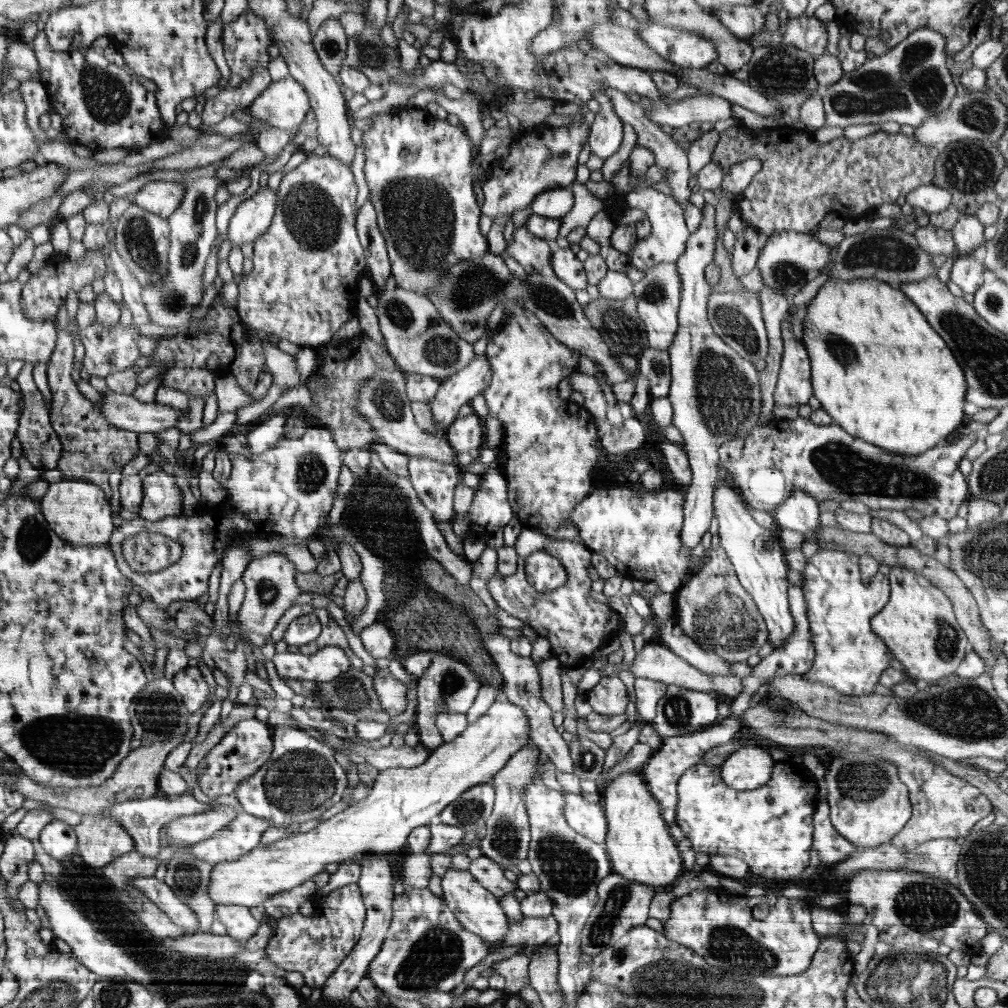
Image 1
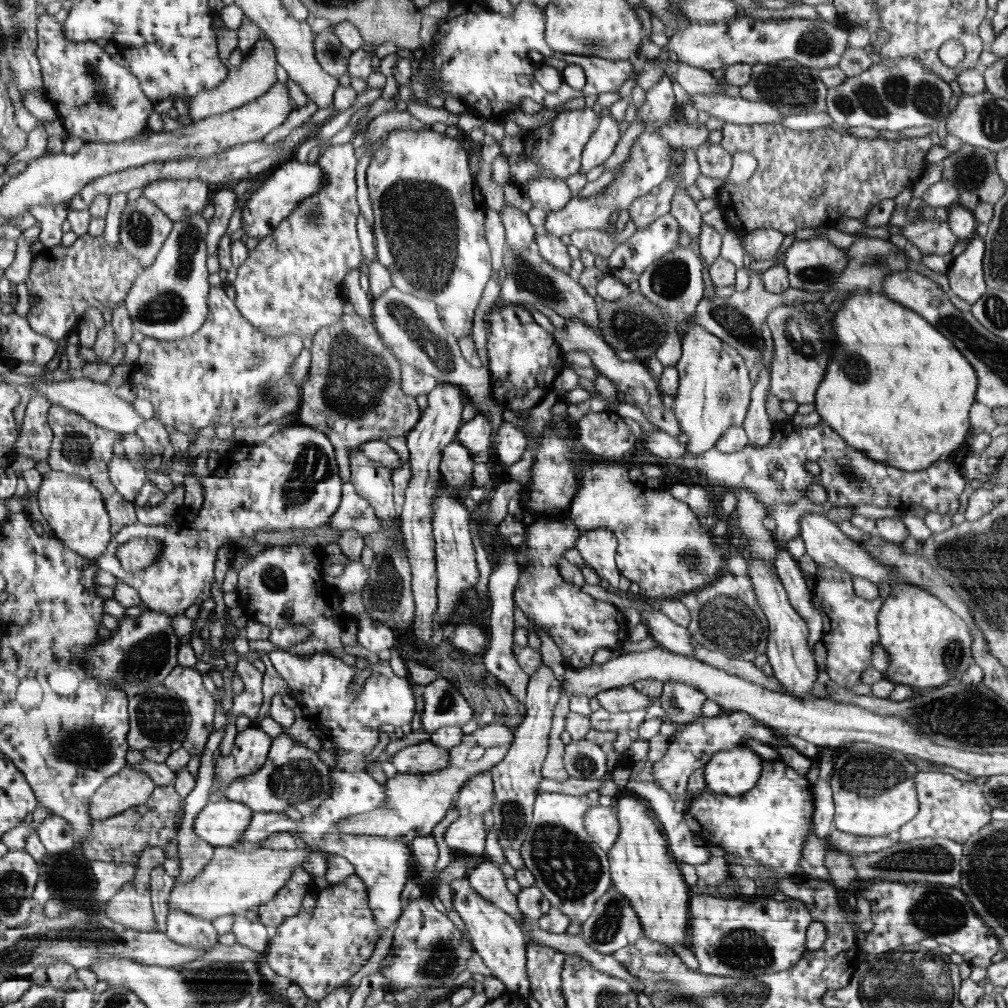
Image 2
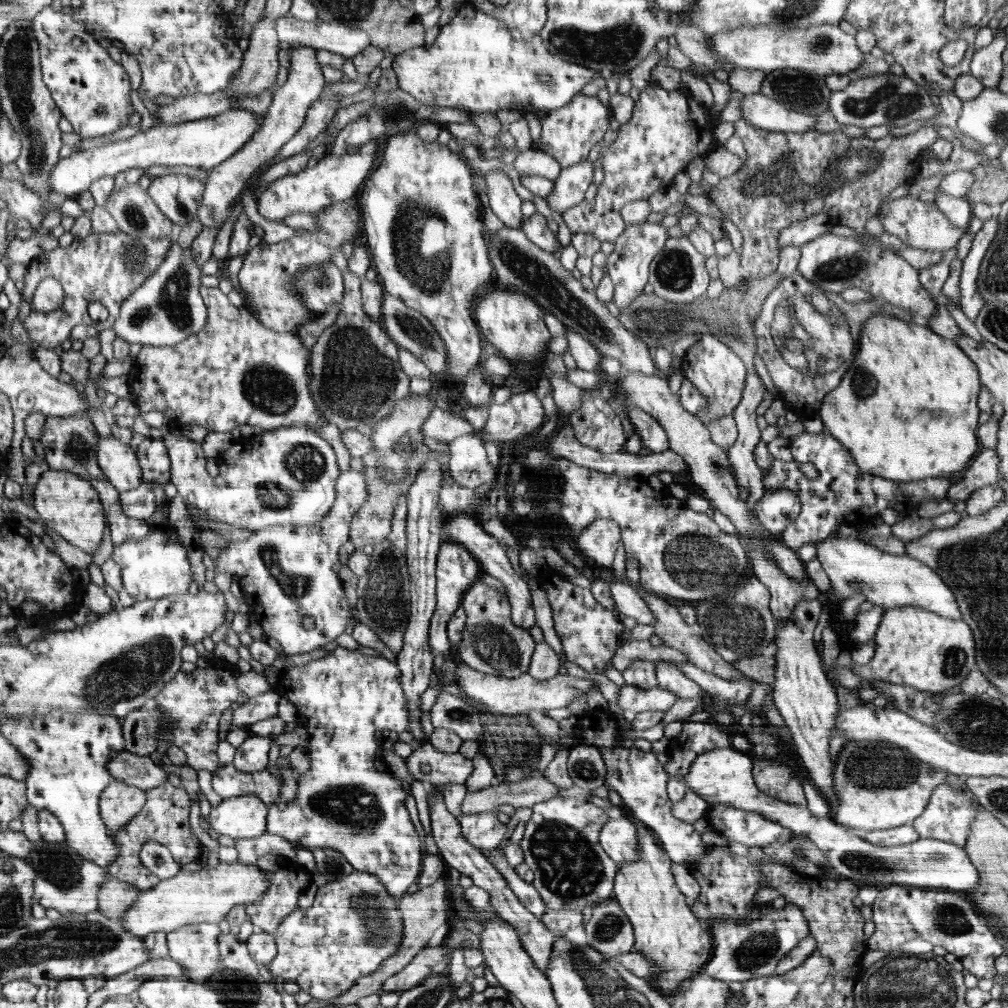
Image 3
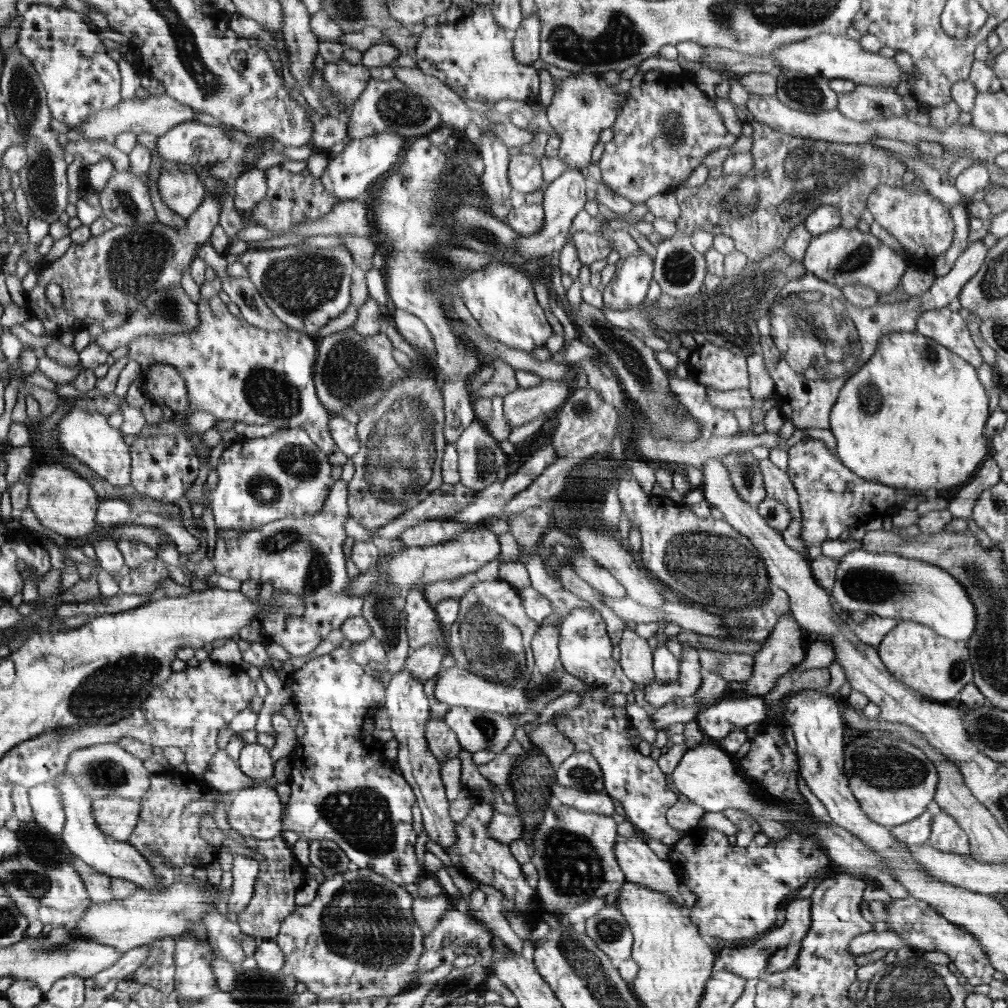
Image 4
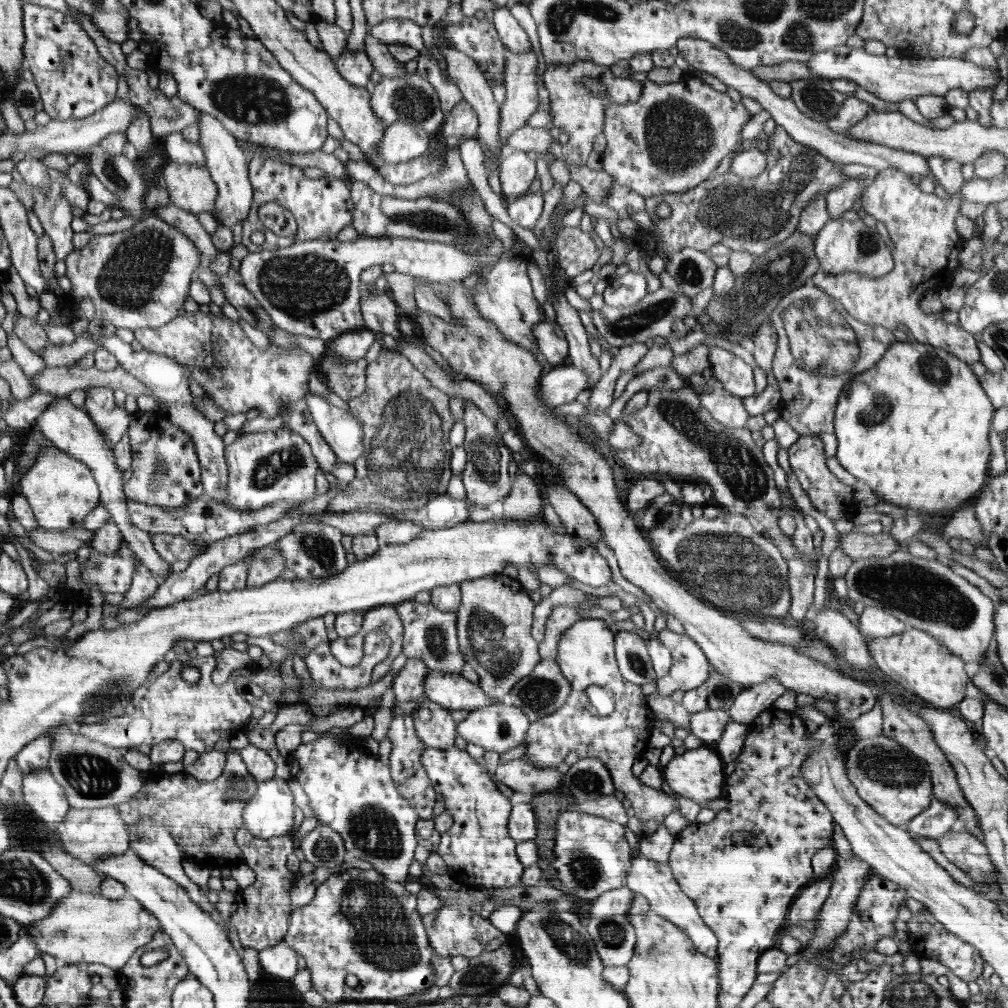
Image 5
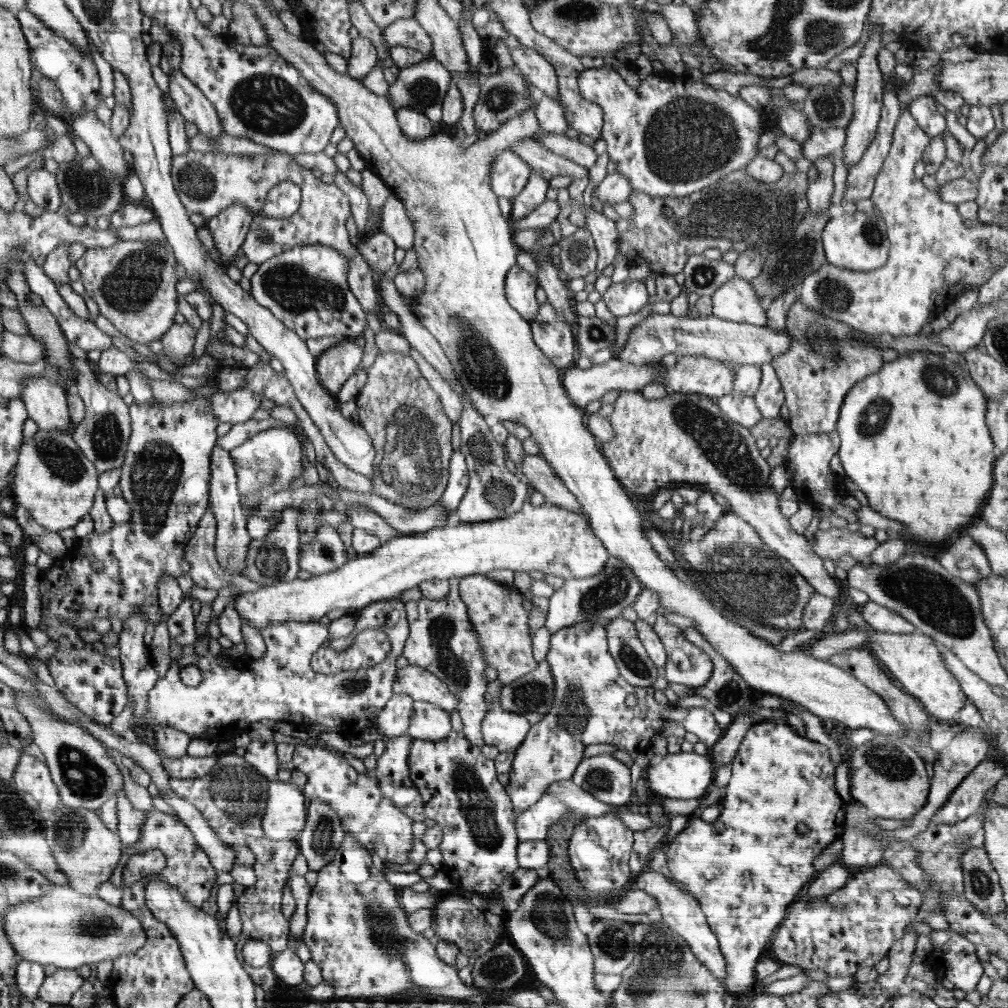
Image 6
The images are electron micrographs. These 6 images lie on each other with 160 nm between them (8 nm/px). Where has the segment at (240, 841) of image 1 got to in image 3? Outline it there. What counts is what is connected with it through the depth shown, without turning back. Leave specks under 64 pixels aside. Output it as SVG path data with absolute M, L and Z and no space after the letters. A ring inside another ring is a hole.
M342 648L342 656L340 652L328 652L328 655L319 660L311 661L302 666L292 666L287 657L281 659L284 662L284 669L282 676L279 679L277 686L278 691L284 691L283 696L289 701L297 704L297 711L299 713L299 721L307 728L309 734L309 744L305 749L309 755L310 771L301 774L298 777L297 797L294 801L277 804L274 808L270 807L268 810L268 830L271 835L283 836L287 841L290 841L296 846L302 846L307 849L321 849L330 848L337 850L343 854L347 861L353 866L354 870L359 872L366 872L368 874L376 875L376 877L384 883L386 888L389 888L390 895L394 896L399 903L402 899L400 894L406 892L406 888L410 888L416 878L421 876L421 866L423 864L422 858L422 842L416 834L416 828L410 822L410 814L404 808L404 792L400 788L400 781L394 780L391 774L380 772L380 768L386 768L383 756L380 756L380 734L384 730L396 731L400 733L409 726L409 702L406 700L405 691L401 686L401 670L397 667L397 663L393 661L392 657L377 657L365 656L359 652L352 652Z

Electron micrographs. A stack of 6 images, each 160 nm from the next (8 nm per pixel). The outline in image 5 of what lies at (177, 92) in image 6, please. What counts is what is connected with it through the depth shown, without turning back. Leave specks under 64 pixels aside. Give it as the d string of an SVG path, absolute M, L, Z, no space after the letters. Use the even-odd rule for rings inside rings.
M199 110L198 120L201 131L201 141L198 143L206 158L206 166L214 183L217 184L217 200L213 215L222 226L232 228L238 222L248 218L253 199L252 180L249 178L249 160L245 153L239 148L238 141L226 130L225 124L206 112Z

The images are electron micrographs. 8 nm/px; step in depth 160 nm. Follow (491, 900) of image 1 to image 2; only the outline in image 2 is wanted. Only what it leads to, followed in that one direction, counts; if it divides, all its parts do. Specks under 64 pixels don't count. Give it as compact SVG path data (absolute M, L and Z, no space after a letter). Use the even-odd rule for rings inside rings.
M467 877L451 880L449 884L452 887L453 909L464 921L475 952L482 957L491 974L505 984L506 990L512 991L522 998L531 996L531 984L527 968L528 939L520 928L520 922L502 910L501 907L494 906L494 903L478 895L470 887L470 881Z

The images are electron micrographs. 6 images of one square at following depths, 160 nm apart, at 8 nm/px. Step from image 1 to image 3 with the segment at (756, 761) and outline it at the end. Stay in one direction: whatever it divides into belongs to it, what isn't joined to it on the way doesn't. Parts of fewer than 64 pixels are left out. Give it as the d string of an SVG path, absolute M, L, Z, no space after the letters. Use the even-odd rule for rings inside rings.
M732 747L710 750L694 760L684 781L687 788L699 794L709 806L728 805L754 811L785 826L795 835L810 839L834 870L852 881L858 880L872 886L905 885L956 891L963 895L978 888L979 872L969 859L965 847L929 838L900 846L874 846L861 837L862 832L838 824L833 817L812 816L807 806L794 806L758 790L753 762L746 752L736 751Z

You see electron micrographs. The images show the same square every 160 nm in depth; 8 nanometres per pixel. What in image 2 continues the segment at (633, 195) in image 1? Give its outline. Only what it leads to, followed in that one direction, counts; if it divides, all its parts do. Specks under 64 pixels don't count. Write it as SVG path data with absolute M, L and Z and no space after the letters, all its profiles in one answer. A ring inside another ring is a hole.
M669 213L660 216L645 229L637 229L625 242L612 248L611 255L608 257L607 273L614 276L622 285L628 286L634 281L639 281L639 276L648 266L679 246L678 232L681 229L679 222Z

